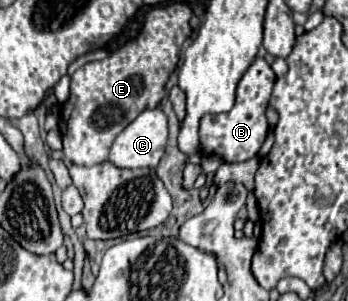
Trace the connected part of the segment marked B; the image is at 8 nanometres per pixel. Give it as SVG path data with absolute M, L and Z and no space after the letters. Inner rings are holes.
M256 58L238 84L234 108L226 114L202 118L202 124L200 124L202 150L208 154L220 154L226 162L242 162L242 160L254 158L260 146L264 144L264 138L268 132L266 106L270 102L274 82L276 82L276 74L272 72L270 64L264 58Z

